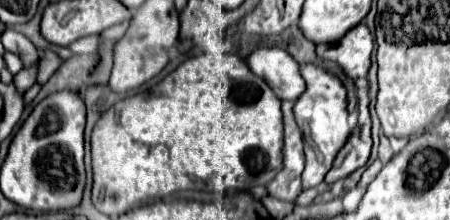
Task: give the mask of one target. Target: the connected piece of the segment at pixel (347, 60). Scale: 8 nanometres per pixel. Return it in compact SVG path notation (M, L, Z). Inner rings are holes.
M359 23L353 27L341 43L333 45L318 44L316 53L322 59L335 61L353 81L357 87L357 97L361 111L369 107L369 97L367 97L367 77L371 65L371 51L373 51L373 37L371 31L365 23Z

